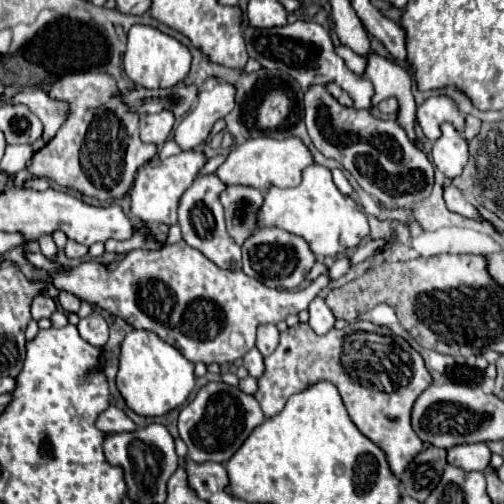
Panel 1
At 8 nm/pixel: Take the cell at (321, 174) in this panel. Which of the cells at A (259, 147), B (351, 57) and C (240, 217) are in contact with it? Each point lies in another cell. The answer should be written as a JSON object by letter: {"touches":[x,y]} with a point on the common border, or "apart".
{"A":{"touches":[293,186]},"B":"apart","C":{"touches":[258,210]}}

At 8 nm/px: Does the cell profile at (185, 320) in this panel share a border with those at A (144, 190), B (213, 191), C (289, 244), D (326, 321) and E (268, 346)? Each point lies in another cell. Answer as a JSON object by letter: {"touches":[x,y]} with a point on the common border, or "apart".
{"A":{"touches":[173,243]},"B":{"touches":[207,257]},"C":{"touches":[268,285]},"D":{"touches":[311,300]},"E":{"touches":[258,327]}}

